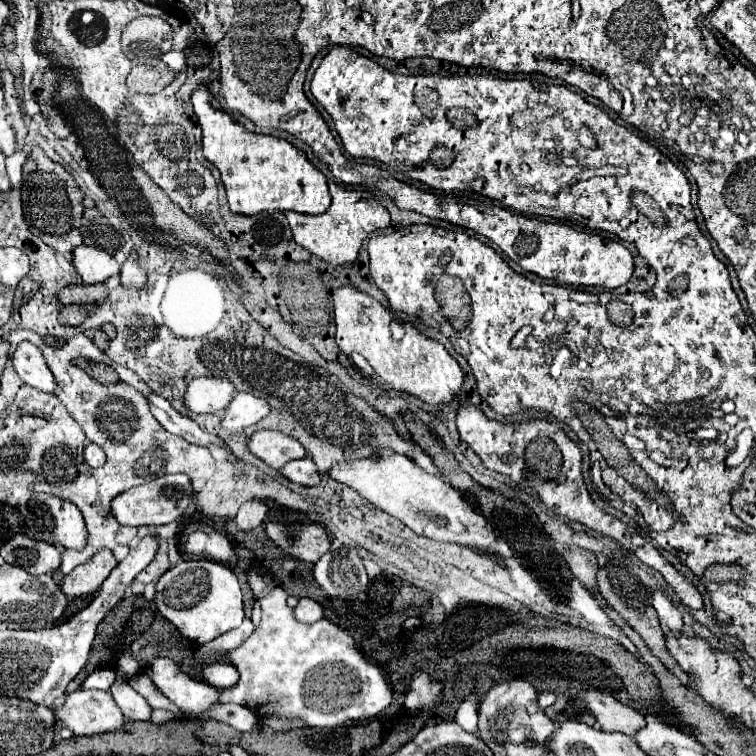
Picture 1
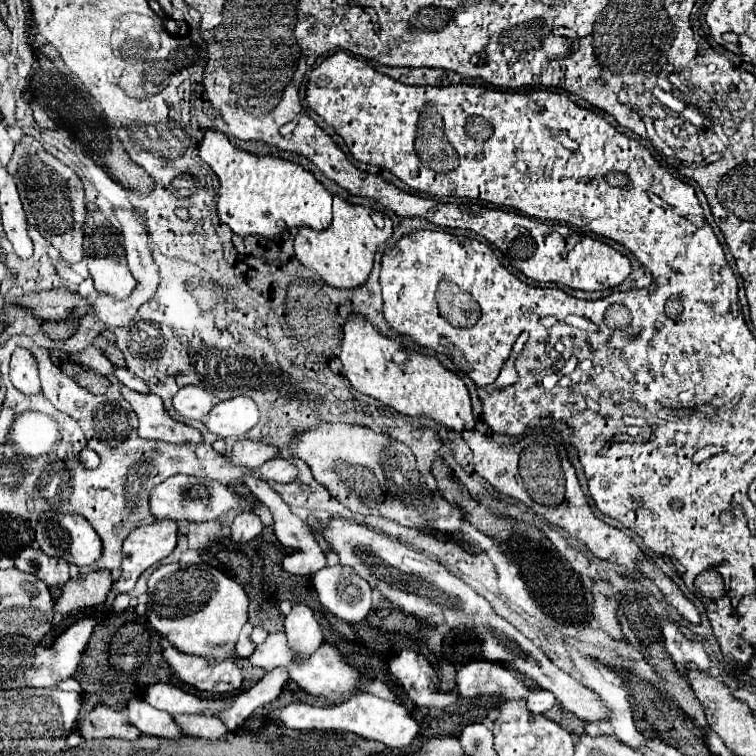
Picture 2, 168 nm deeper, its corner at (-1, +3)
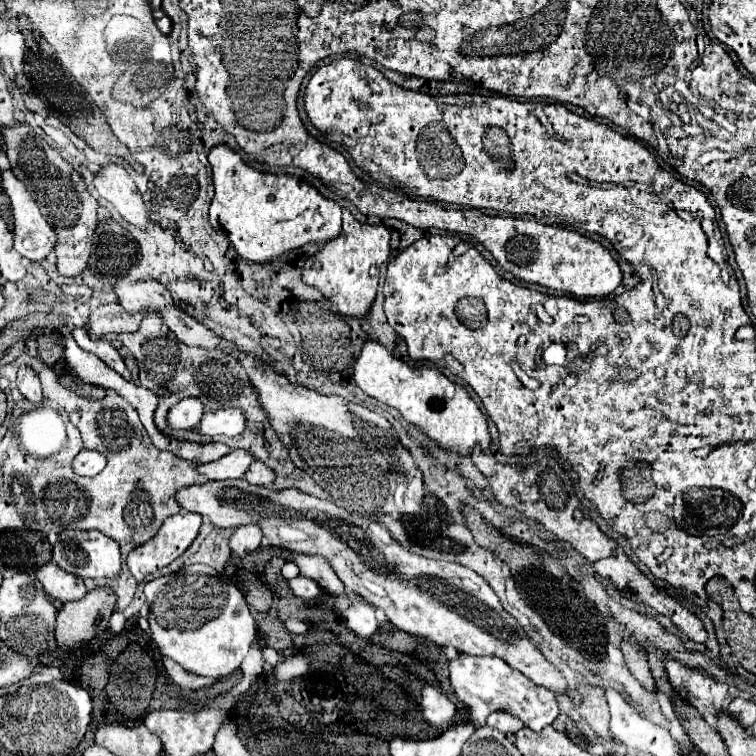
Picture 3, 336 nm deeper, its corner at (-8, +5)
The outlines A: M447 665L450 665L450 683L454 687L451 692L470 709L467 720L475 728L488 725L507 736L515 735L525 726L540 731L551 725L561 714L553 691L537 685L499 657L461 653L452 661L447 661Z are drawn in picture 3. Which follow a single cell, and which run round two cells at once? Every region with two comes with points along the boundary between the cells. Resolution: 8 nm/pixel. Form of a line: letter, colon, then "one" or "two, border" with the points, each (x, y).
A: two, border (485, 724), (484, 721), (494, 710), (503, 709), (517, 716), (524, 726)

